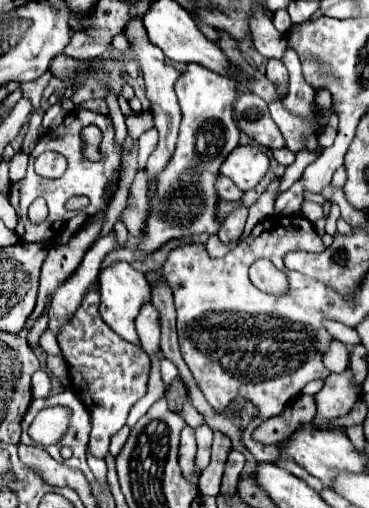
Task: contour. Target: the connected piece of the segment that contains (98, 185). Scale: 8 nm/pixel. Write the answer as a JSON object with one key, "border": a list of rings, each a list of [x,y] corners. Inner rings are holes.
{"border":[[[75,110],[71,114],[65,116],[65,122],[59,126],[59,128],[65,128],[65,132],[61,136],[43,136],[37,146],[31,150],[29,154],[29,168],[27,168],[27,176],[19,182],[19,196],[21,196],[21,202],[19,202],[19,224],[17,224],[17,236],[19,240],[23,242],[45,242],[45,240],[54,240],[57,230],[73,216],[77,216],[79,212],[69,212],[65,208],[65,202],[75,196],[75,194],[87,194],[89,196],[89,206],[83,210],[83,214],[95,214],[99,210],[105,208],[105,202],[103,202],[103,194],[105,194],[105,186],[107,182],[115,176],[115,172],[121,168],[121,148],[115,146],[115,132],[113,132],[113,124],[111,124],[111,118],[109,116],[103,116],[103,114],[95,114],[95,112],[89,112],[89,110]],[[89,124],[97,124],[103,132],[103,142],[101,142],[101,160],[99,162],[87,162],[83,156],[81,156],[81,128],[89,126]],[[45,150],[57,150],[59,154],[63,154],[69,162],[67,166],[67,172],[63,174],[63,178],[57,178],[57,180],[49,180],[49,178],[39,178],[33,170],[33,160],[45,152]],[[35,198],[45,198],[47,200],[47,206],[49,206],[49,216],[45,222],[41,224],[31,224],[29,218],[27,218],[27,208],[31,206],[31,202]]]}

